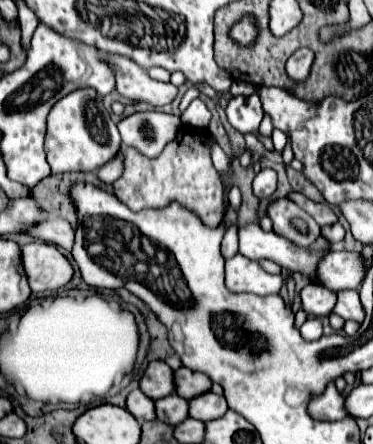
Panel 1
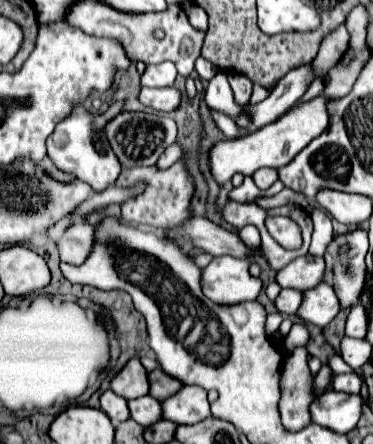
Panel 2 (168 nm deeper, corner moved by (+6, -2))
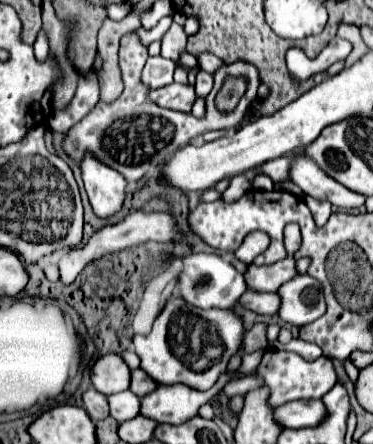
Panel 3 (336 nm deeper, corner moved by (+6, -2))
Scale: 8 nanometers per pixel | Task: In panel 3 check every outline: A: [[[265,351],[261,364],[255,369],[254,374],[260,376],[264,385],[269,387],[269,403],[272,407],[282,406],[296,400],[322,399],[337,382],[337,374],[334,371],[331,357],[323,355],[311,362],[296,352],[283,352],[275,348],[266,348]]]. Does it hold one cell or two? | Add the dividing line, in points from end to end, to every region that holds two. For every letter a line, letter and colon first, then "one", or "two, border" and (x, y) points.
A: one

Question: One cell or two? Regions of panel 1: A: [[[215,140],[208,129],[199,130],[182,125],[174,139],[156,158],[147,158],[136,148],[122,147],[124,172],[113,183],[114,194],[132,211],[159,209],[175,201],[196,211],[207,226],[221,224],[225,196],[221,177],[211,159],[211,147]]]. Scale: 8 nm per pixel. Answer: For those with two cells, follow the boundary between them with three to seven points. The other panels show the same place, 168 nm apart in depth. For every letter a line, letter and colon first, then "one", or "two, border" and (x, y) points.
A: one

